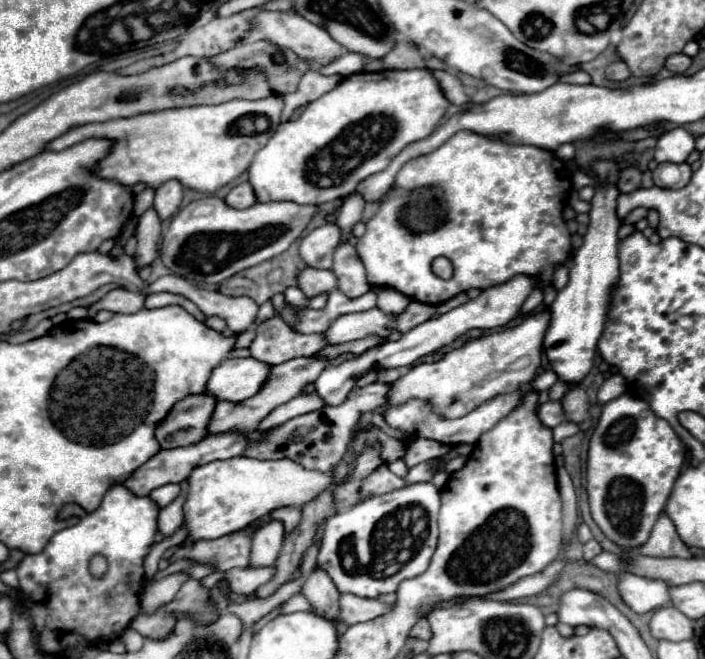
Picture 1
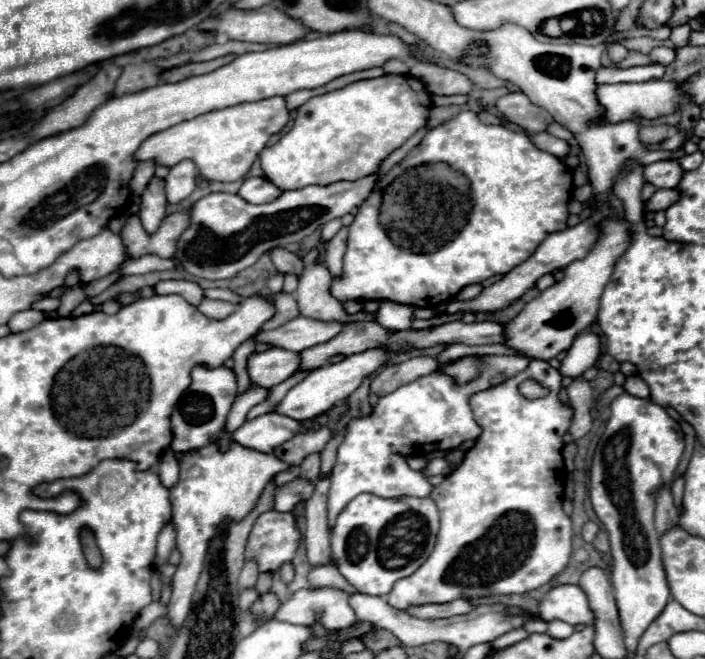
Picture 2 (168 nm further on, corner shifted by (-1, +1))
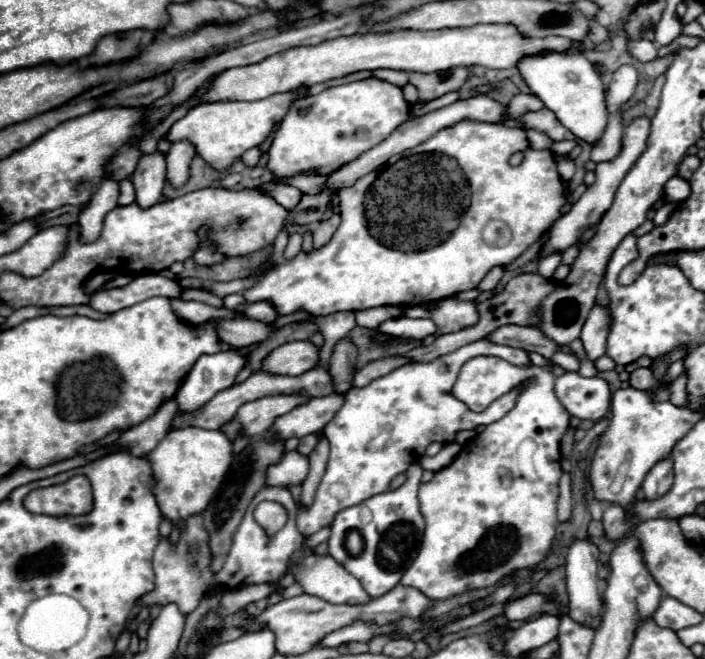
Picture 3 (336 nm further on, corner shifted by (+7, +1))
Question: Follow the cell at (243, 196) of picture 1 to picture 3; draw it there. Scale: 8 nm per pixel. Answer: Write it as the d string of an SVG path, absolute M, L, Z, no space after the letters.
M276 180L264 182L264 184L256 186L256 188L260 188L260 192L268 192L268 196L272 196L272 198L274 198L280 206L284 206L286 210L294 208L294 206L298 204L300 196L302 196L302 192L300 192L298 188L292 188L290 184L276 182Z

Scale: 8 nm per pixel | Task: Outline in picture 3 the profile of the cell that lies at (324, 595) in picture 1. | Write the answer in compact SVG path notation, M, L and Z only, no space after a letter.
M322 438L314 452L310 454L310 472L302 484L302 496L300 496L300 504L312 504L312 496L316 494L316 488L320 486L320 480L324 476L324 468L328 464L328 440Z

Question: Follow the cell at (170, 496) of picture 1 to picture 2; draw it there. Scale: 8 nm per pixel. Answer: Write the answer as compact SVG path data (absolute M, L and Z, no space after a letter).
M171 448L166 449L159 461L158 472L160 472L160 480L164 480L166 488L172 488L172 484L176 484L176 476L180 472L176 454Z

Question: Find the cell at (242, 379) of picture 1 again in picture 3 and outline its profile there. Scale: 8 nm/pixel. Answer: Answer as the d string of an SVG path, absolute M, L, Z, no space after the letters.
M288 342L274 348L262 360L262 372L278 376L300 376L316 366L318 348L312 342Z

